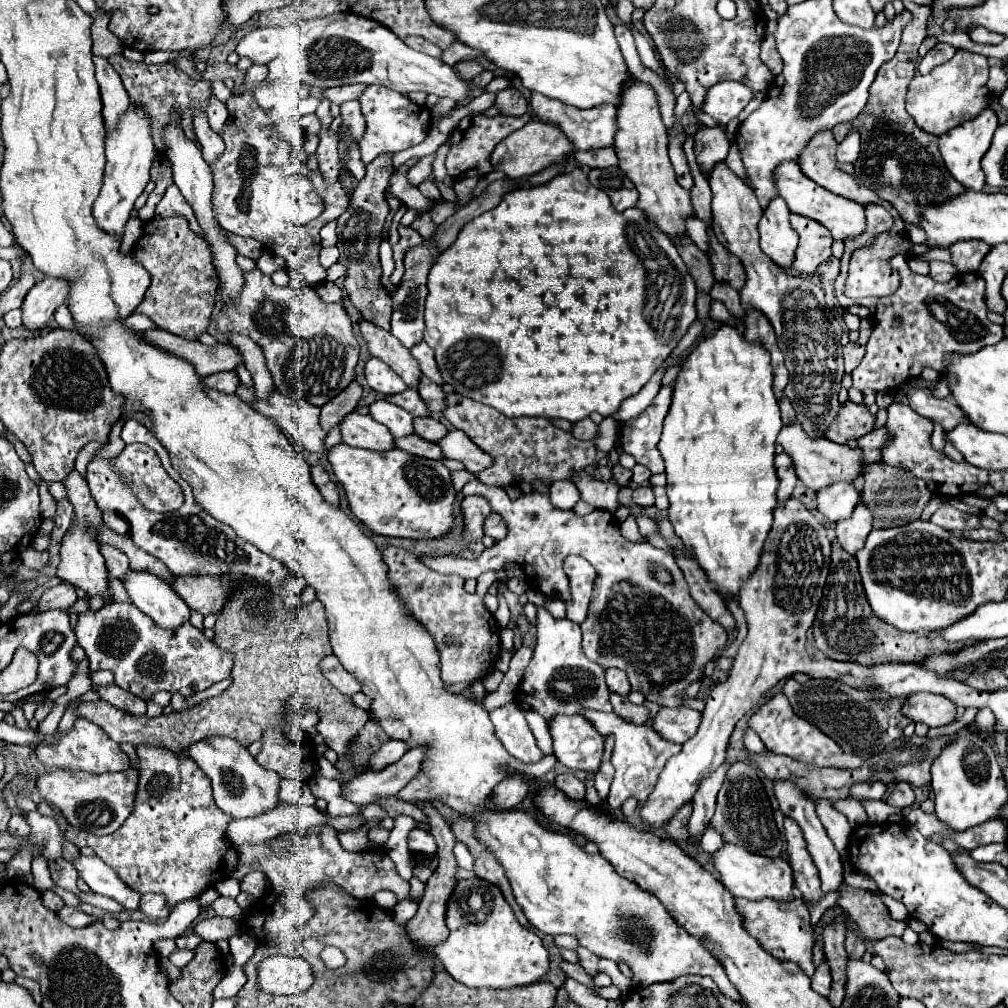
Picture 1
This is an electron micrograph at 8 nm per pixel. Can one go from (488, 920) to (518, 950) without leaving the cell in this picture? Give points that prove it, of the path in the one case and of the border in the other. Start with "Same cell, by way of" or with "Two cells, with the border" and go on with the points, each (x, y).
Same cell, by way of (490, 949)

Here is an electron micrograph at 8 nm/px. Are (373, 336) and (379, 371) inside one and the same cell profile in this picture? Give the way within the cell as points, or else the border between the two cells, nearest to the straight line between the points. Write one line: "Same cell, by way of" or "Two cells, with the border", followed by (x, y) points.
Two cells, with the border (373, 357), (380, 358), (385, 364), (388, 364), (408, 387)

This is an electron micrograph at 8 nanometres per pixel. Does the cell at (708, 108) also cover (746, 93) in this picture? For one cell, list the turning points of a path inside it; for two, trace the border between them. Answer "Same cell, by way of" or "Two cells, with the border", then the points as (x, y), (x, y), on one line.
Same cell, by way of (734, 97)

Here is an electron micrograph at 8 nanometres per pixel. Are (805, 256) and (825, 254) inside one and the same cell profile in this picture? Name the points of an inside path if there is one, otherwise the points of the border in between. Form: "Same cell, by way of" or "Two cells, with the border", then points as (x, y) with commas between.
Same cell, by way of (809, 261)

